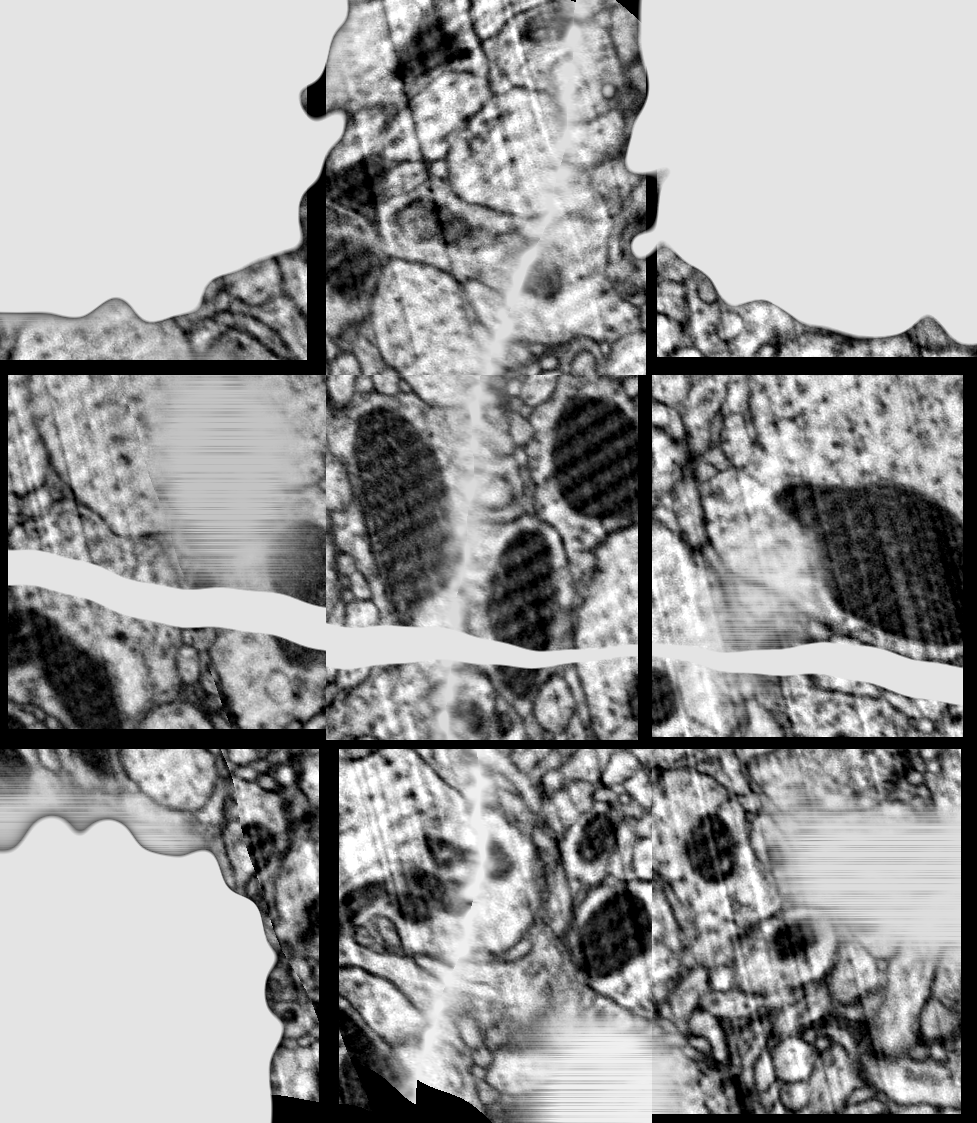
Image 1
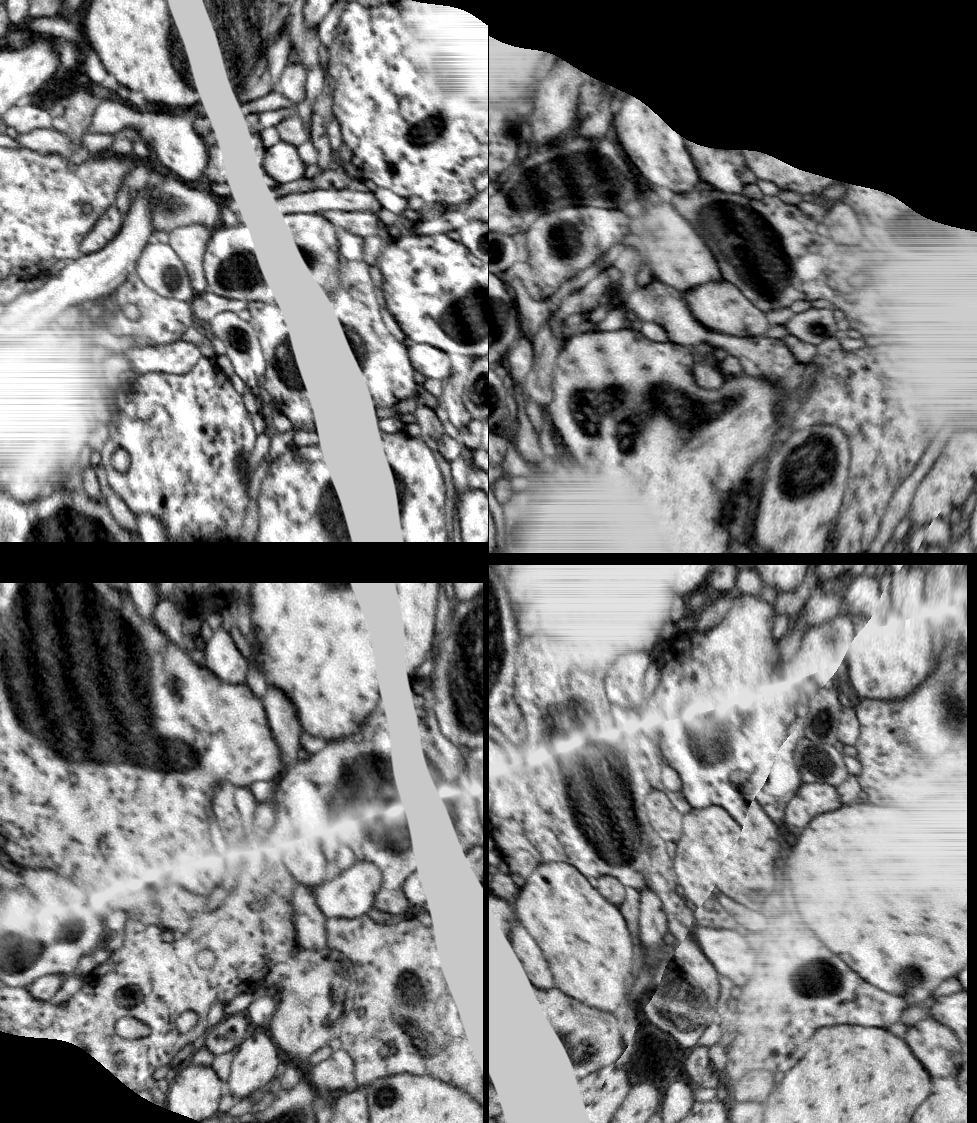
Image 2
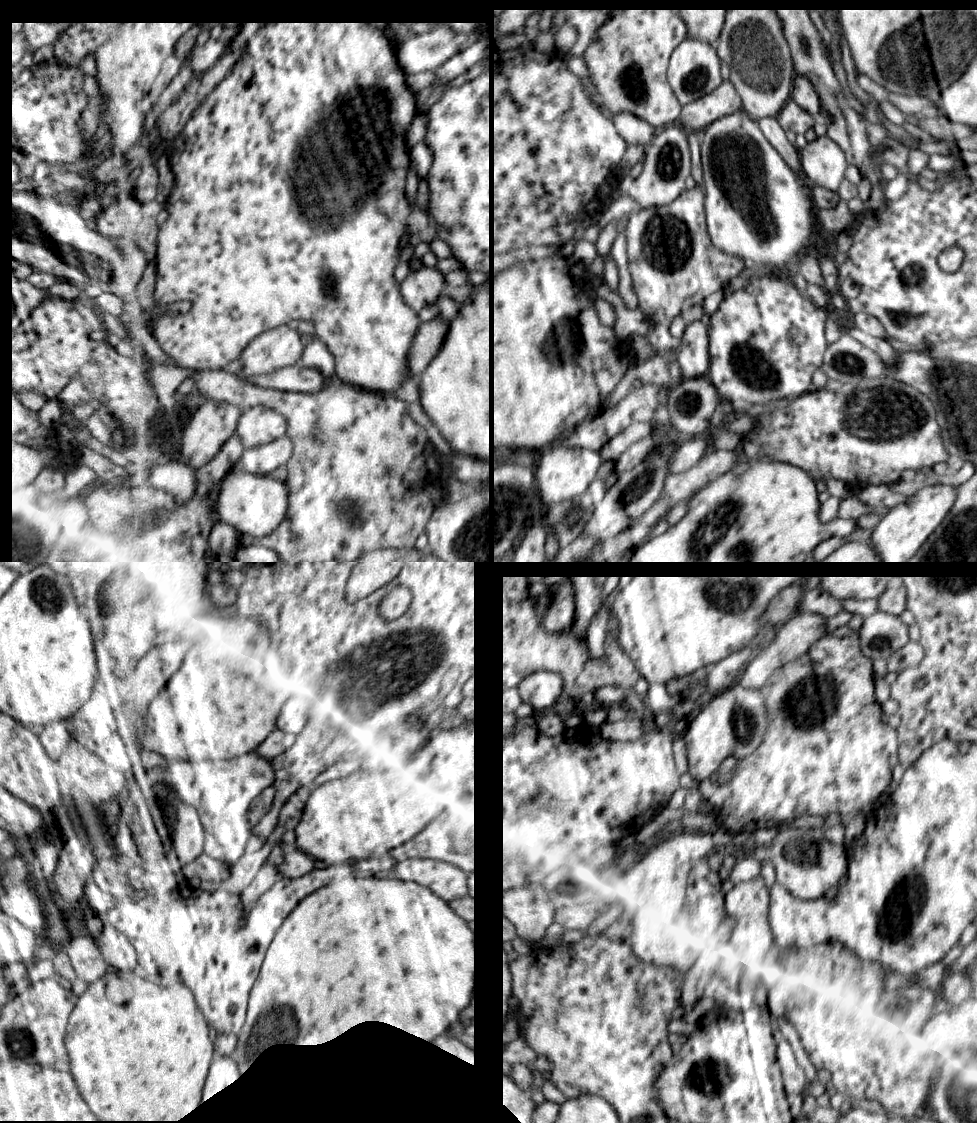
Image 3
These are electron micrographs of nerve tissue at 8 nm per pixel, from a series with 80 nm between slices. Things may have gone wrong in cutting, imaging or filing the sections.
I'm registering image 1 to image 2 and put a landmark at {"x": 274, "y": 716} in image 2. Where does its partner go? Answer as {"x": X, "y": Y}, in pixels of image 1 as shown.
{"x": 702, "y": 549}

